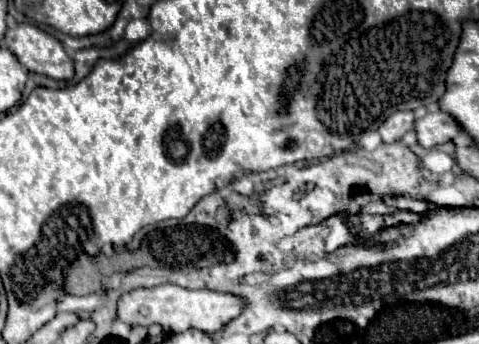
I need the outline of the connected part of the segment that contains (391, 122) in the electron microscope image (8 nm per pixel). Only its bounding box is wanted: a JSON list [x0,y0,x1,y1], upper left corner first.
[379,112,415,142]

